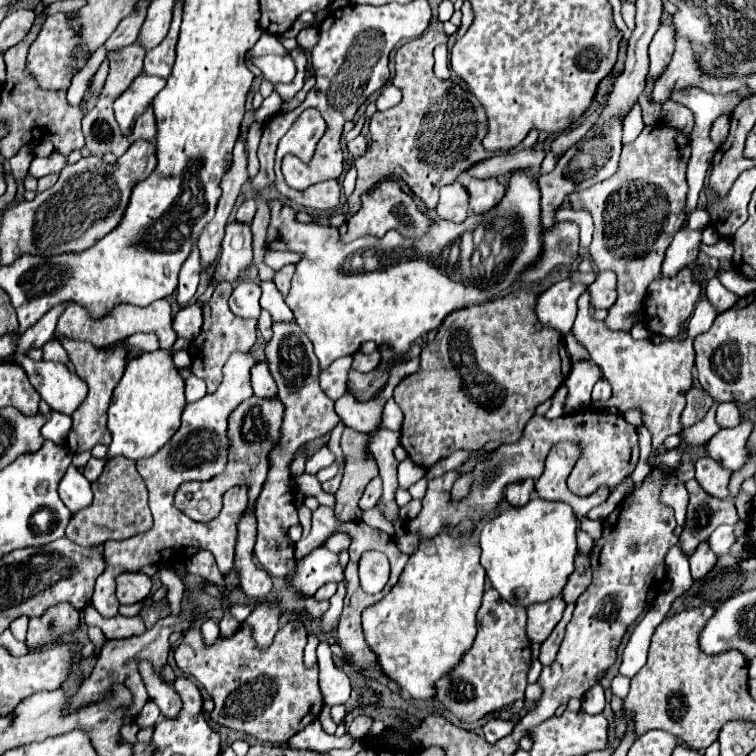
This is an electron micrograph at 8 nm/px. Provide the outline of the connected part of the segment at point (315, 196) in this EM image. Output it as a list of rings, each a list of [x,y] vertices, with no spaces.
[[[278,150],[276,152],[276,180],[274,186],[278,188],[278,192],[282,196],[286,196],[292,202],[298,202],[306,208],[314,208],[314,210],[332,210],[338,206],[340,200],[340,184],[338,182],[320,182],[318,186],[310,186],[306,190],[294,190],[284,182],[284,176],[280,172],[280,162],[284,158],[286,150]]]

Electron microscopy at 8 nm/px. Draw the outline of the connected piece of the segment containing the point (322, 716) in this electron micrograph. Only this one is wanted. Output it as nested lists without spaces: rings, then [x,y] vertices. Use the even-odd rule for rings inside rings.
[[[326,706],[326,708],[322,708],[320,714],[318,715],[318,719],[323,730],[326,730],[328,734],[334,734],[334,732],[336,732],[336,724],[332,722],[329,706]]]

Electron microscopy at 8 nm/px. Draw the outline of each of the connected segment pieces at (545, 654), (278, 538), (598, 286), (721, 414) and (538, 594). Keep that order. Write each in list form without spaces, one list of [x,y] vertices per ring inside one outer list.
[[[566,606],[562,620],[556,624],[554,632],[552,632],[552,634],[548,636],[548,640],[542,644],[542,648],[540,648],[540,658],[556,658],[558,648],[560,648],[560,642],[562,642],[562,638],[564,638],[564,628],[566,628],[566,624],[568,624],[570,618],[572,618],[572,610],[574,610],[574,608]]]
[[[274,322],[272,324],[274,336],[266,346],[266,358],[270,372],[278,384],[278,398],[284,404],[284,422],[280,428],[280,440],[268,454],[268,478],[264,482],[262,494],[256,504],[256,518],[258,518],[258,540],[254,546],[254,554],[262,568],[270,576],[288,576],[288,572],[294,568],[294,542],[288,538],[288,528],[298,524],[298,512],[296,512],[296,488],[290,484],[290,464],[294,460],[296,450],[324,434],[330,434],[338,420],[338,414],[334,412],[334,402],[322,392],[318,376],[320,366],[318,358],[312,350],[312,342],[308,336],[298,328],[296,322]]]
[[[598,272],[596,282],[592,286],[588,286],[588,290],[590,290],[590,296],[592,296],[592,300],[590,300],[592,306],[608,310],[618,298],[616,274],[614,272]]]
[[[724,402],[718,406],[718,414],[716,420],[722,428],[734,428],[740,422],[740,412],[736,408],[734,402]]]
[[[542,498],[530,500],[522,508],[506,508],[500,516],[486,522],[480,532],[480,548],[482,548],[480,562],[486,570],[492,588],[496,588],[500,596],[510,604],[520,604],[524,608],[534,602],[546,602],[550,598],[560,596],[568,582],[568,576],[574,572],[576,528],[578,528],[578,518],[566,502],[548,502]]]

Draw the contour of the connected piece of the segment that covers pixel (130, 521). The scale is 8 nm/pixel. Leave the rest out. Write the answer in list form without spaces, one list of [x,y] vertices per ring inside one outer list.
[[[124,456],[110,458],[100,478],[92,482],[92,492],[94,492],[94,502],[90,504],[90,508],[84,508],[82,512],[72,516],[66,528],[68,540],[80,546],[98,546],[98,544],[104,544],[106,540],[130,538],[152,528],[152,514],[148,508],[148,490],[132,460]]]

